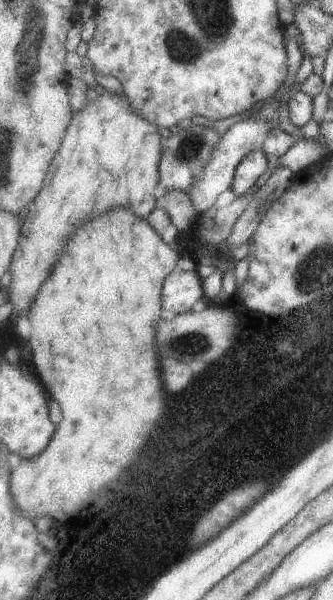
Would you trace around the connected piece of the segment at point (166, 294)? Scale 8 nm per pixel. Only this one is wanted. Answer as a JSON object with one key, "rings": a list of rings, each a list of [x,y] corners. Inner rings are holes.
{"rings":[[[195,270],[170,272],[161,289],[161,310],[181,314],[191,310],[192,305],[202,299],[201,279]]]}

